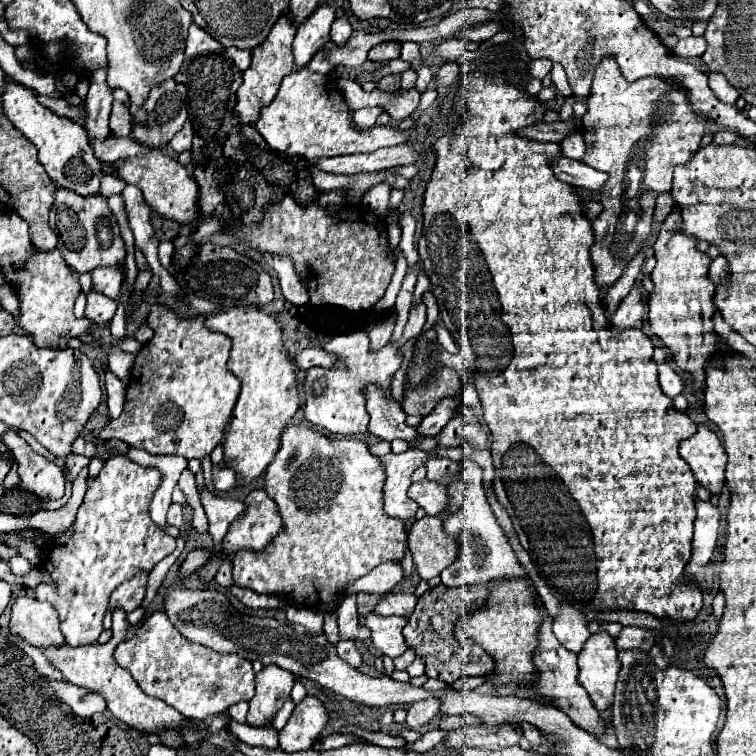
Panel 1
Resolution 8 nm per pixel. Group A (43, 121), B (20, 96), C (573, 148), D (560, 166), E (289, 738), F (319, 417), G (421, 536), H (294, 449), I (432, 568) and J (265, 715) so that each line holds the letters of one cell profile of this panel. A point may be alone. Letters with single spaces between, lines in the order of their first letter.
A B
C
D
E
F
G I
H
J

